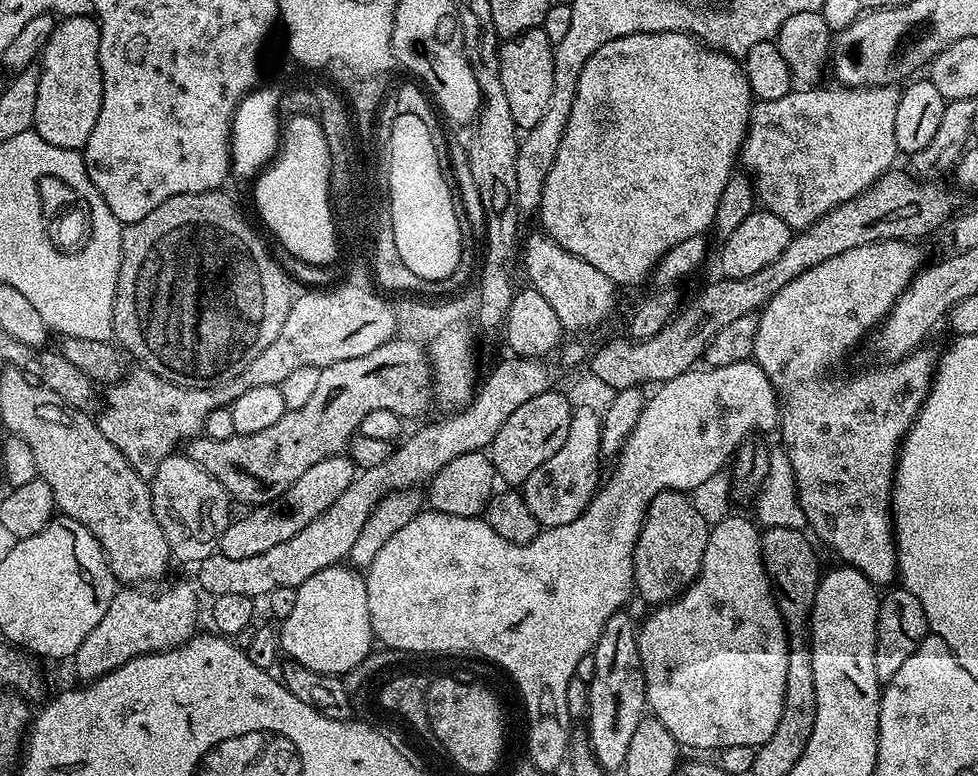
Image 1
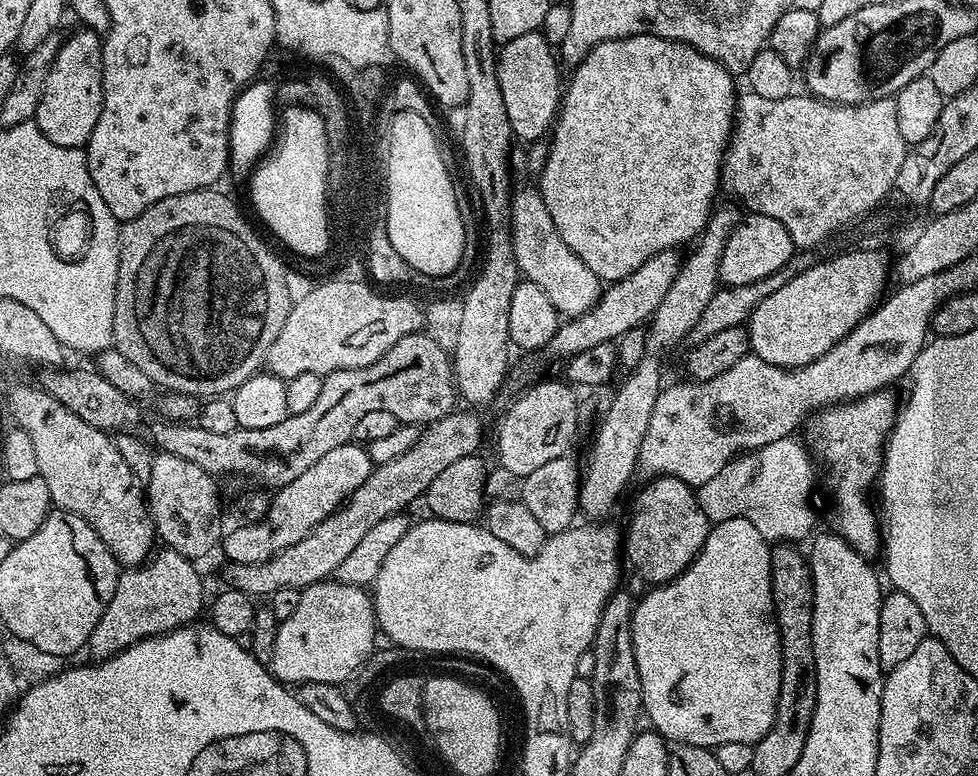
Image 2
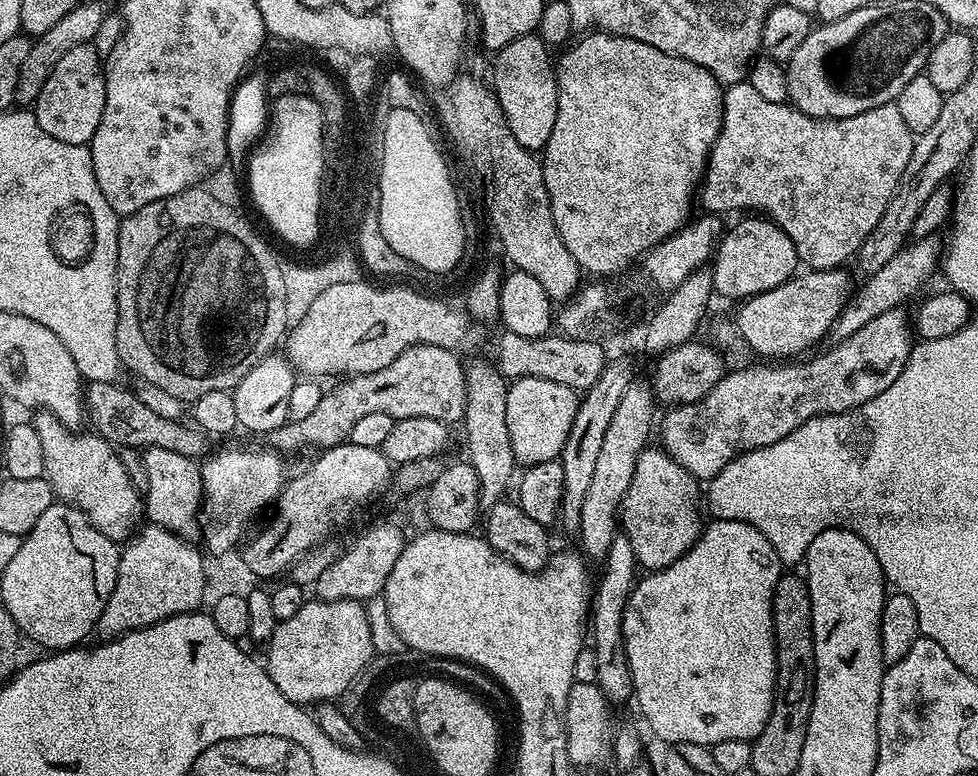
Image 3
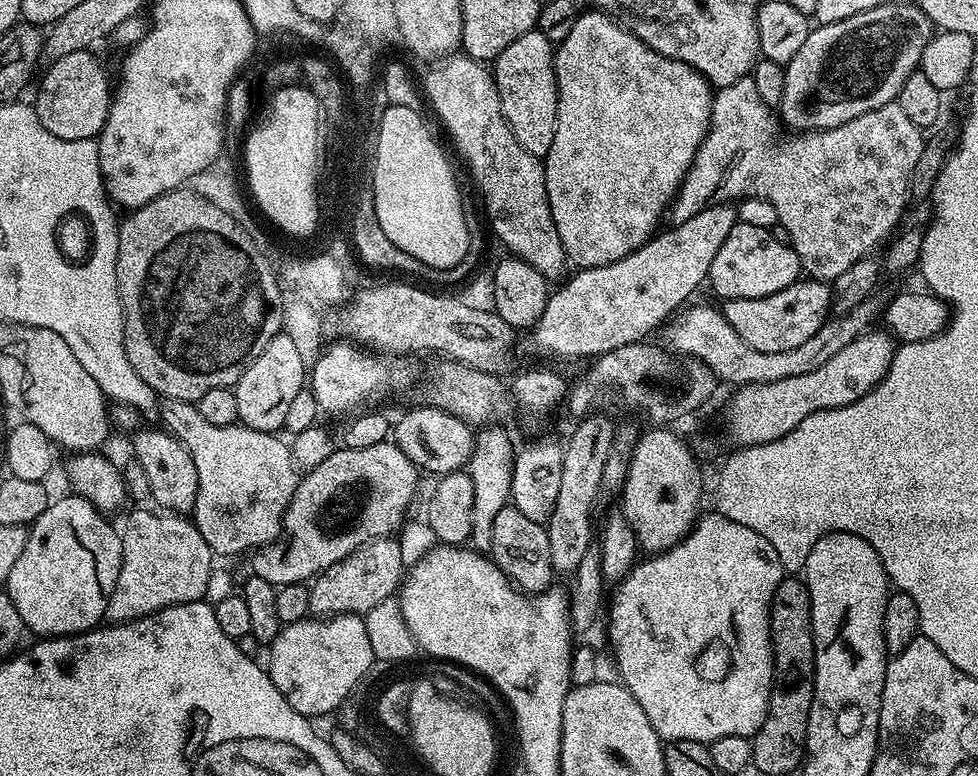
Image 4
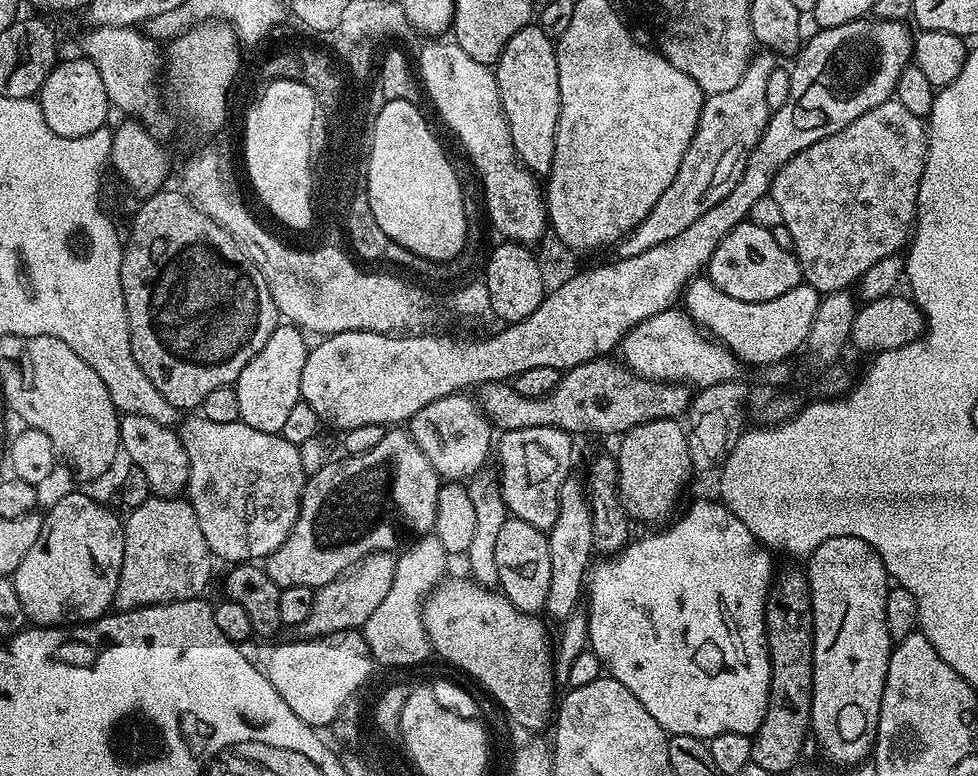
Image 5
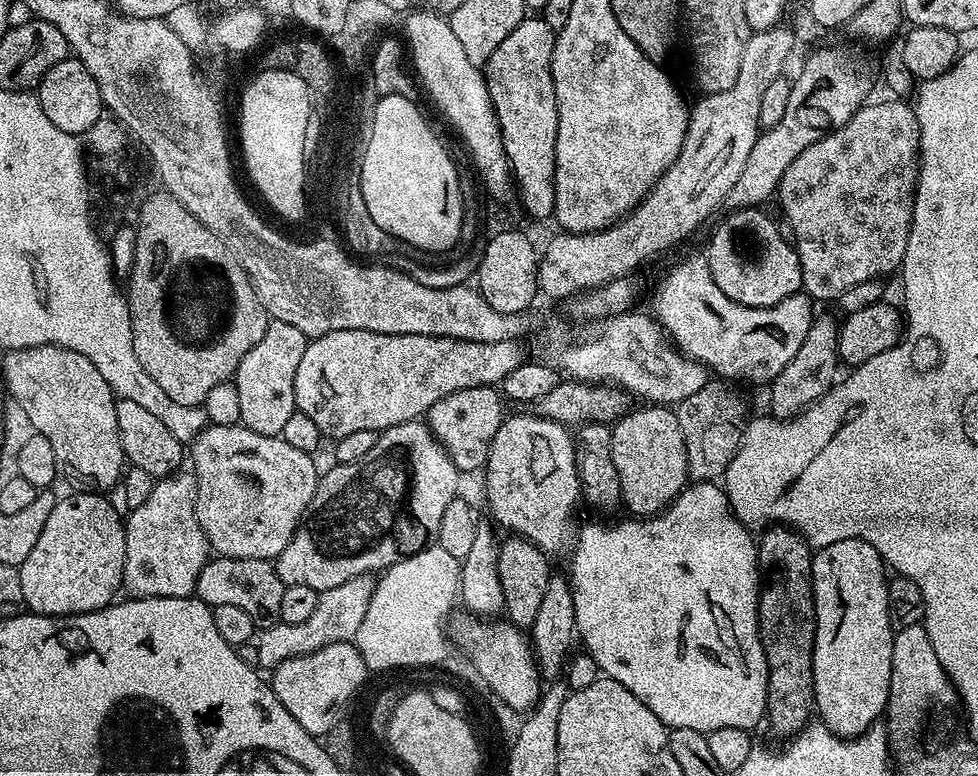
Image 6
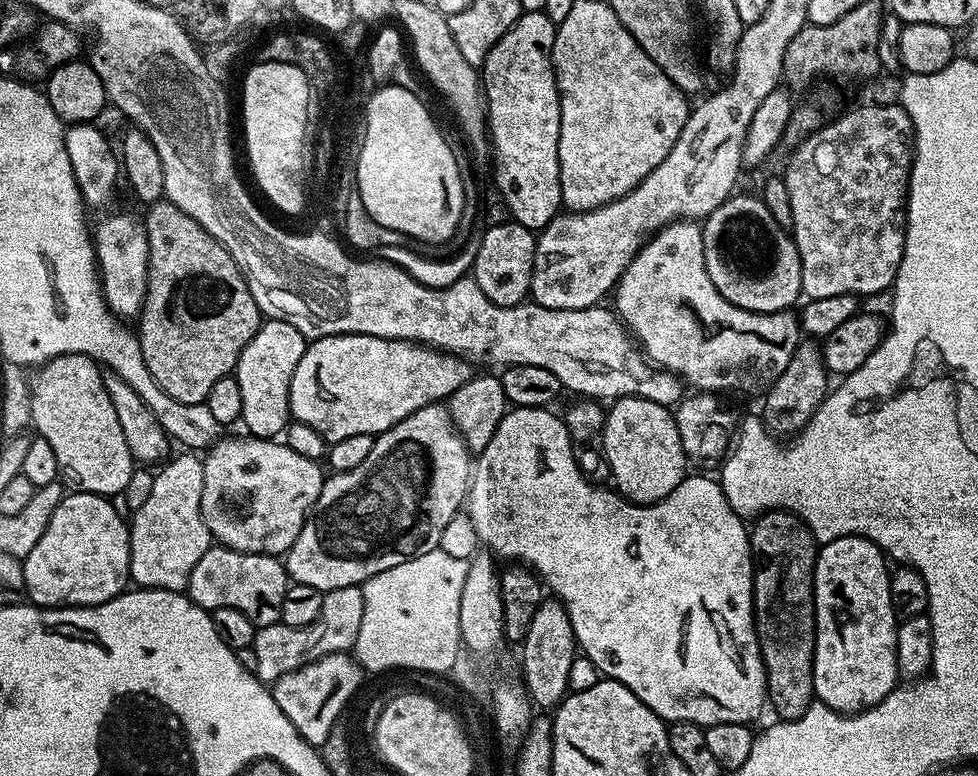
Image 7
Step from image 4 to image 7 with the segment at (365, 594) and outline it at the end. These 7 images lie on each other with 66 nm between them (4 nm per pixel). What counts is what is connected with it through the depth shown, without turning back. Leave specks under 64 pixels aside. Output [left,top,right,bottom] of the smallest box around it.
[252,586,364,686]

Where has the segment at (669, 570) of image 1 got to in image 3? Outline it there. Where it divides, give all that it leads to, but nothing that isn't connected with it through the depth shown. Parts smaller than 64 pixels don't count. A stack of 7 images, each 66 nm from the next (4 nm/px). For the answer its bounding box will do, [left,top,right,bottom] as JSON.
[618,447,702,572]

